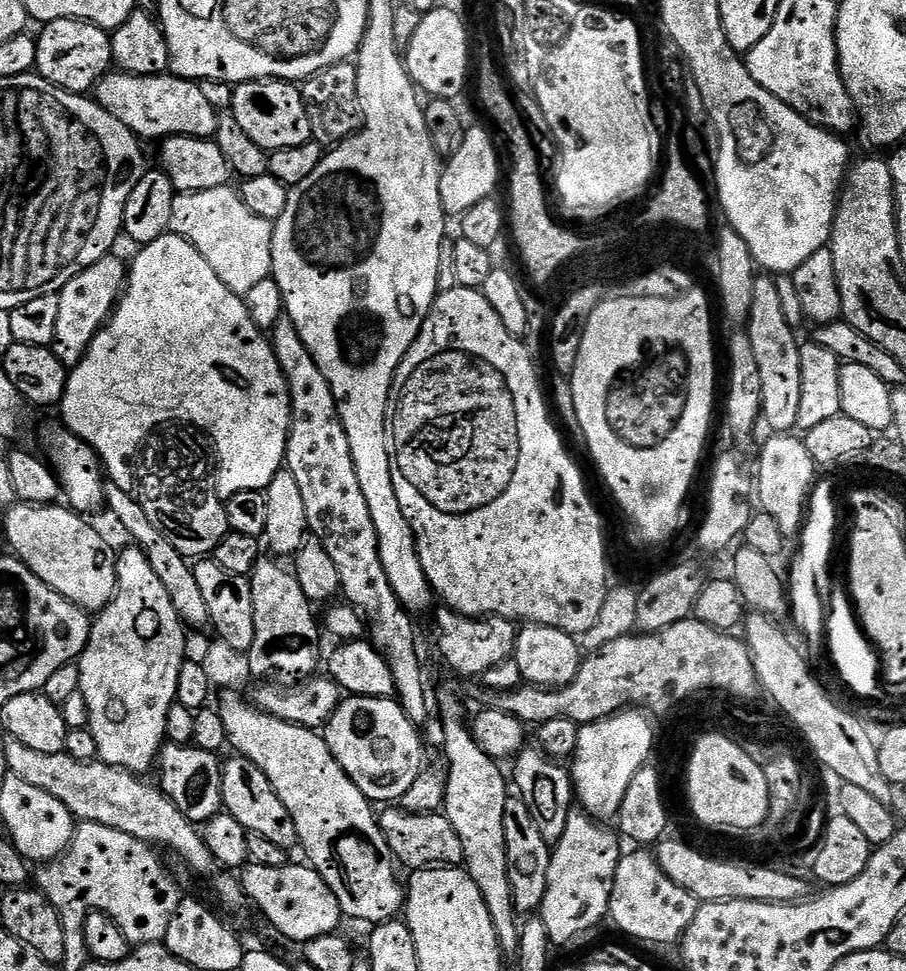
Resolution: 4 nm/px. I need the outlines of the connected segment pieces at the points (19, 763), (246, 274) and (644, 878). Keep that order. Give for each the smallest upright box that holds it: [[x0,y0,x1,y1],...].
[[2,736,217,876],[168,186,273,296],[608,851,701,945]]

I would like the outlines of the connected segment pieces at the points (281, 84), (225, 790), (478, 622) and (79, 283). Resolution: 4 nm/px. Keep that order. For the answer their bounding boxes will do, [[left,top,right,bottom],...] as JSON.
[[230,80,312,154],[222,755,297,850],[436,606,517,678],[50,254,126,368]]

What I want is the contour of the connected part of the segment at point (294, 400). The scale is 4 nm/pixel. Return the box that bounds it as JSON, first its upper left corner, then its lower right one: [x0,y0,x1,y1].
[270,319,428,726]

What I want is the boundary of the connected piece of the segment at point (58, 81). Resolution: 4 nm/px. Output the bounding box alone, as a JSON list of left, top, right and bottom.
[35,20,113,94]

